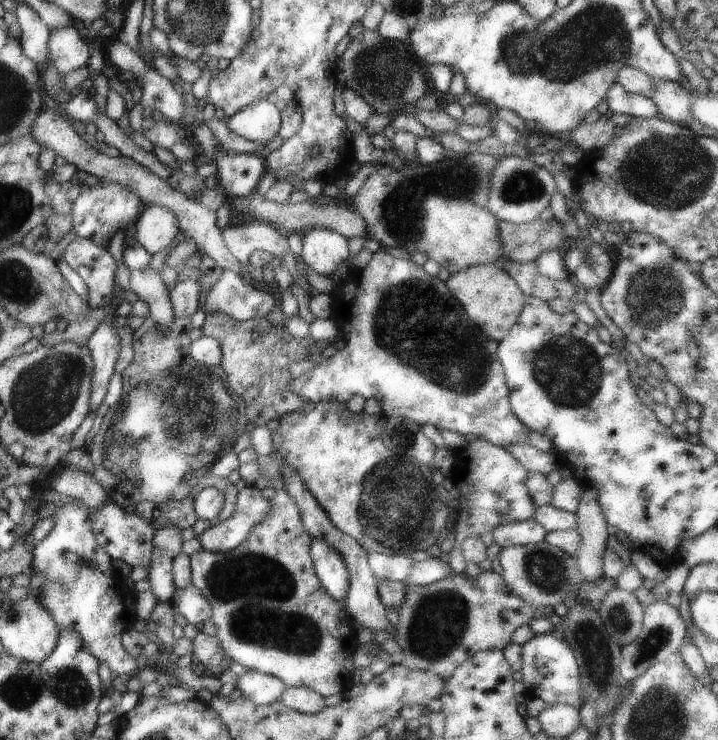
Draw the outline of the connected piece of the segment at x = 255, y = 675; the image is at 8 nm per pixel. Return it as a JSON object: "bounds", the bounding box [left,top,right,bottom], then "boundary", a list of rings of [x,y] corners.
{"bounds":[236,670,286,705],"boundary":[[[246,670],[244,675],[238,676],[236,687],[242,695],[257,705],[273,704],[280,701],[280,696],[286,691],[282,680],[258,670]]]}

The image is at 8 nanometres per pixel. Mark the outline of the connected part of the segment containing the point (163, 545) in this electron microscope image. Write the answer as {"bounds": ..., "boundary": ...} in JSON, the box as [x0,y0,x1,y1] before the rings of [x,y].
{"bounds":[148,526,183,602],"boundary":[[[166,526],[154,534],[148,581],[157,602],[172,600],[177,588],[173,578],[173,562],[176,556],[183,553],[183,542],[181,530],[176,527]]]}

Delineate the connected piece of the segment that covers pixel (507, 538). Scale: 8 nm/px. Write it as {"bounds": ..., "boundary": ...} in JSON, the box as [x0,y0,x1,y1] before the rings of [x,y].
{"bounds":[494,519,547,549],"boundary":[[[533,519],[525,522],[498,524],[494,530],[494,542],[502,549],[508,546],[538,544],[545,540],[547,531]]]}

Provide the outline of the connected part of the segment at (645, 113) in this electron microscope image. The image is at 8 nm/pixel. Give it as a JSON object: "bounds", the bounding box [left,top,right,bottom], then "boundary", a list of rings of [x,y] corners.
{"bounds":[606,83,658,119],"boundary":[[[615,83],[606,96],[609,115],[625,114],[636,119],[658,117],[658,106],[650,97],[629,93],[622,85]]]}

